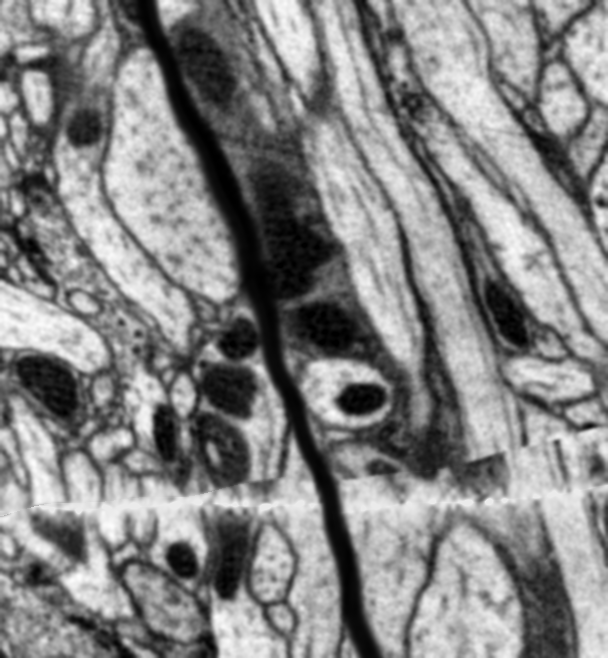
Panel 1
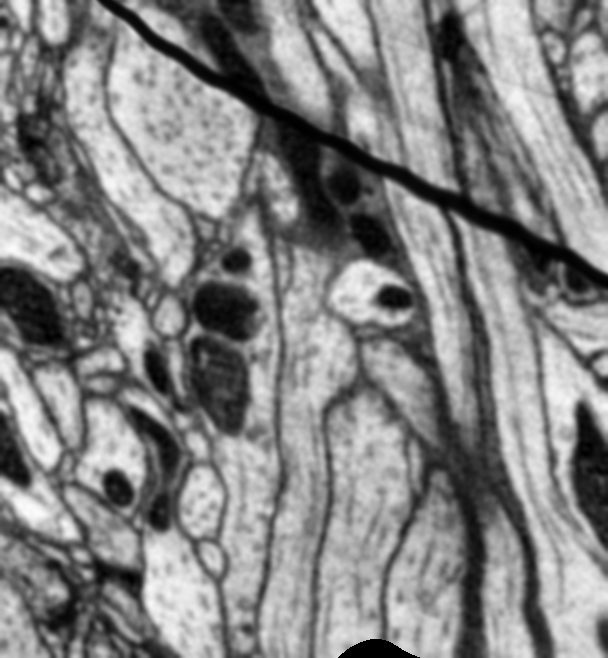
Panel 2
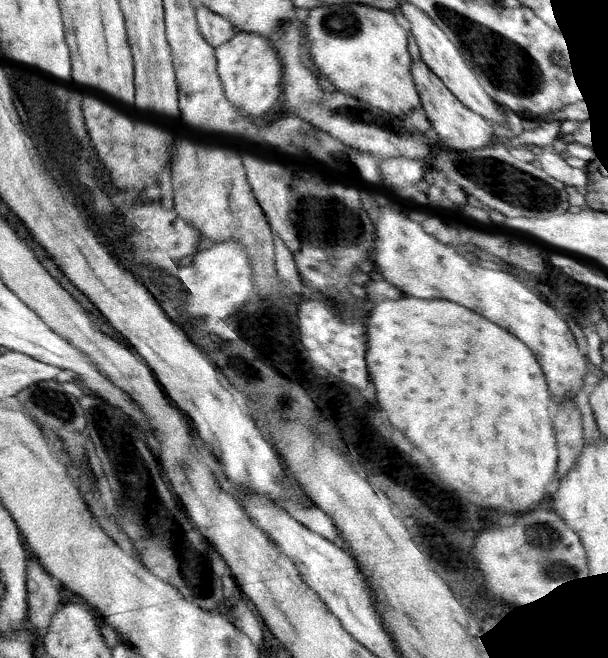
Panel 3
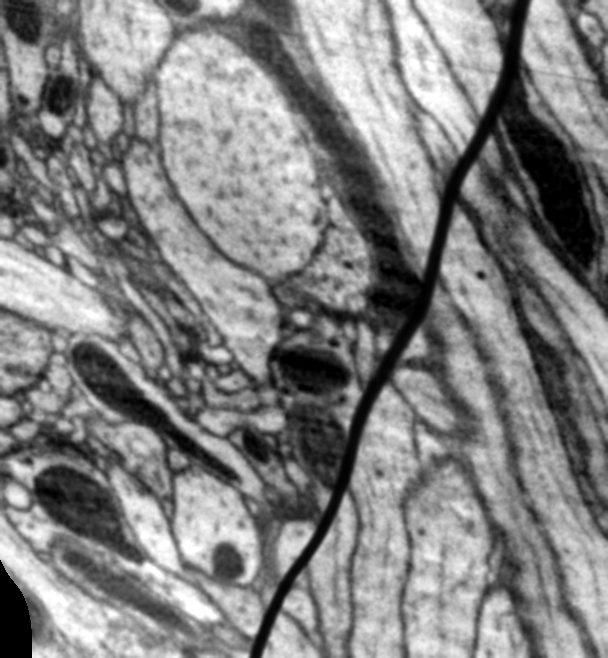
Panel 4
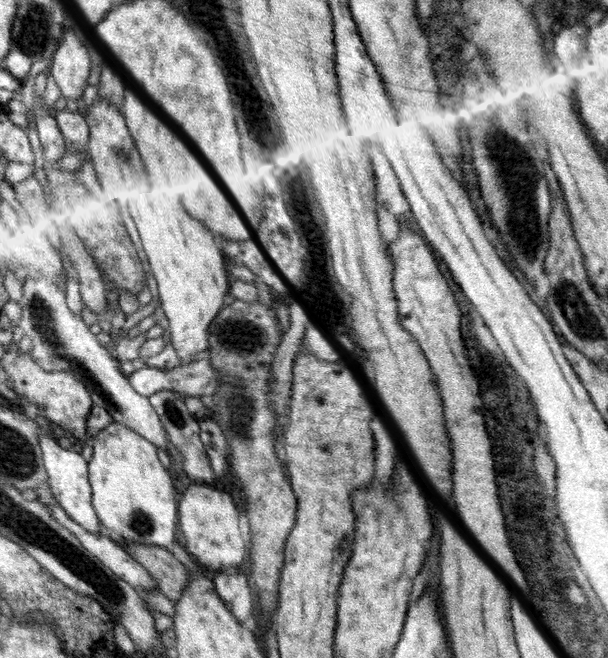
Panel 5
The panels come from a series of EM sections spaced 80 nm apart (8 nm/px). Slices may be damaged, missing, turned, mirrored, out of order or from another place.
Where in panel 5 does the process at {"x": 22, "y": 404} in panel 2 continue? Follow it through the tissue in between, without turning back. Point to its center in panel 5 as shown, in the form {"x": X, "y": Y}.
{"x": 67, "y": 470}

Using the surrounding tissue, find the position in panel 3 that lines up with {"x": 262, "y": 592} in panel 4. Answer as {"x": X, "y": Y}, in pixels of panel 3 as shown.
{"x": 287, "y": 12}

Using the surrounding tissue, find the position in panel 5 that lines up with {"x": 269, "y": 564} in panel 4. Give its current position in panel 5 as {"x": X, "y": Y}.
{"x": 181, "y": 524}

